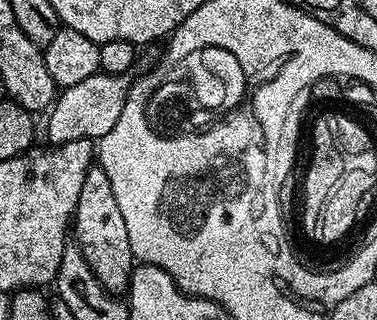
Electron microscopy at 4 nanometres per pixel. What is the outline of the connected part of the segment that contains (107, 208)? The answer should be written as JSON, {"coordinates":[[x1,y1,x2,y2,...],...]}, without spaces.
{"coordinates":[[99,166,88,170,85,180,82,181,82,191,78,194,78,206,74,217,74,240,80,245,86,262,90,262,90,270,94,270,98,282,102,282,104,289,113,294,127,293,134,267,130,238,126,234,122,209,114,198,114,185,110,182,106,170]]}

